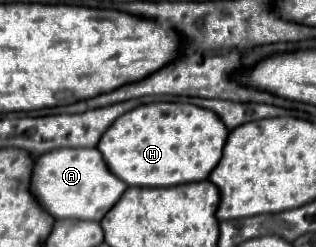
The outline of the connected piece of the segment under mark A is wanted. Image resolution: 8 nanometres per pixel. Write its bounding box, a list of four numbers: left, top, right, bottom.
[32,148,126,220]

